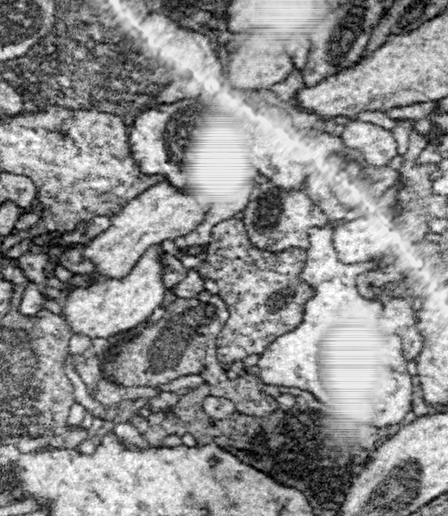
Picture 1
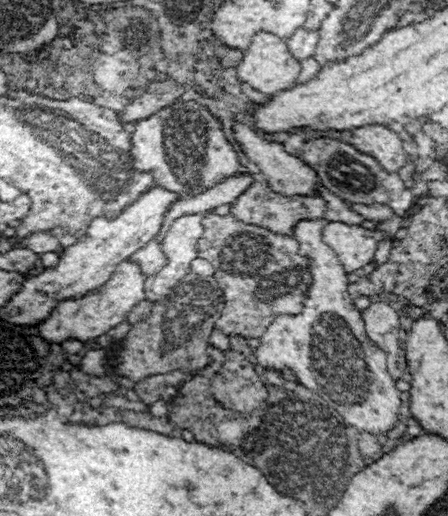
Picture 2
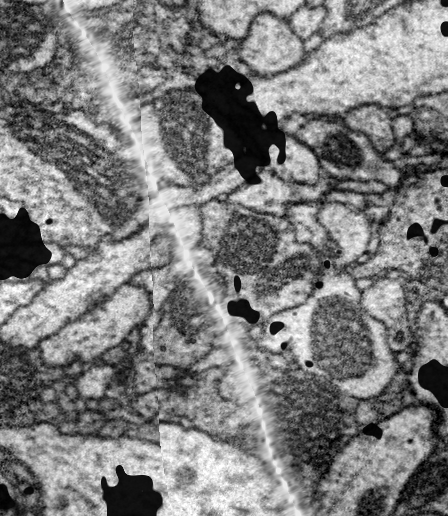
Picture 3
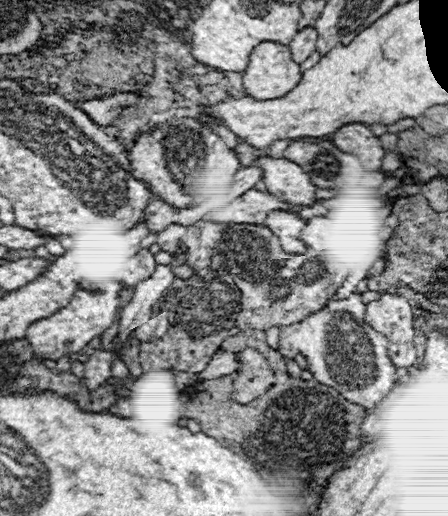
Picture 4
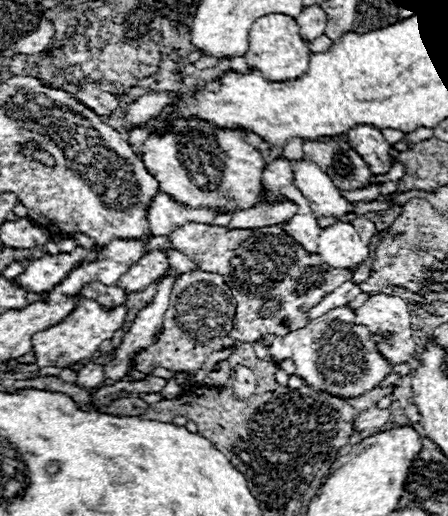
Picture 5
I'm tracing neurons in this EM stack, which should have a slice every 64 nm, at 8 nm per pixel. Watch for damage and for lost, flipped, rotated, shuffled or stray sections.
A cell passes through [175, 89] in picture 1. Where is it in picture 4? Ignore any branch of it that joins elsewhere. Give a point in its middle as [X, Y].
[103, 110]

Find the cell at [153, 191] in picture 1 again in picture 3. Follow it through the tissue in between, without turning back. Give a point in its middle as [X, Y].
[97, 277]

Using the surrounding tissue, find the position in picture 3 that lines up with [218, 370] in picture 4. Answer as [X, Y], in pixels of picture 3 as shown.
[214, 364]

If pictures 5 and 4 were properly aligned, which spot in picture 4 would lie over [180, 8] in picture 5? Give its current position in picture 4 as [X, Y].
[175, 20]

